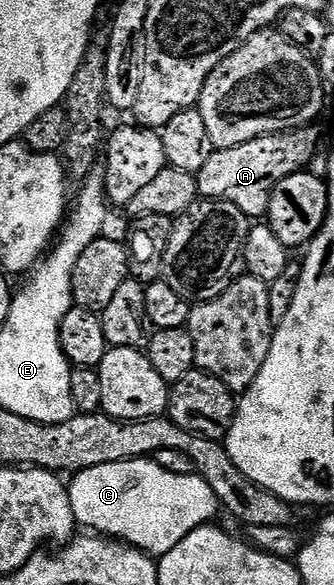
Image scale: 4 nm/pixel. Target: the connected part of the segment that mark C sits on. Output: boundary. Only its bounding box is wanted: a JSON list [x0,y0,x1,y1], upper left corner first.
[68,457,218,557]

